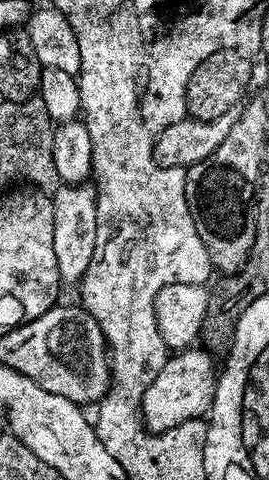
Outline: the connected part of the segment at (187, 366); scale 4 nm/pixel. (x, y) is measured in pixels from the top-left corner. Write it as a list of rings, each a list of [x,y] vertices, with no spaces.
[[[184,349],[165,361],[161,373],[144,391],[141,404],[141,423],[149,432],[173,429],[190,419],[202,419],[210,412],[215,400],[217,363],[211,352],[202,349]]]

